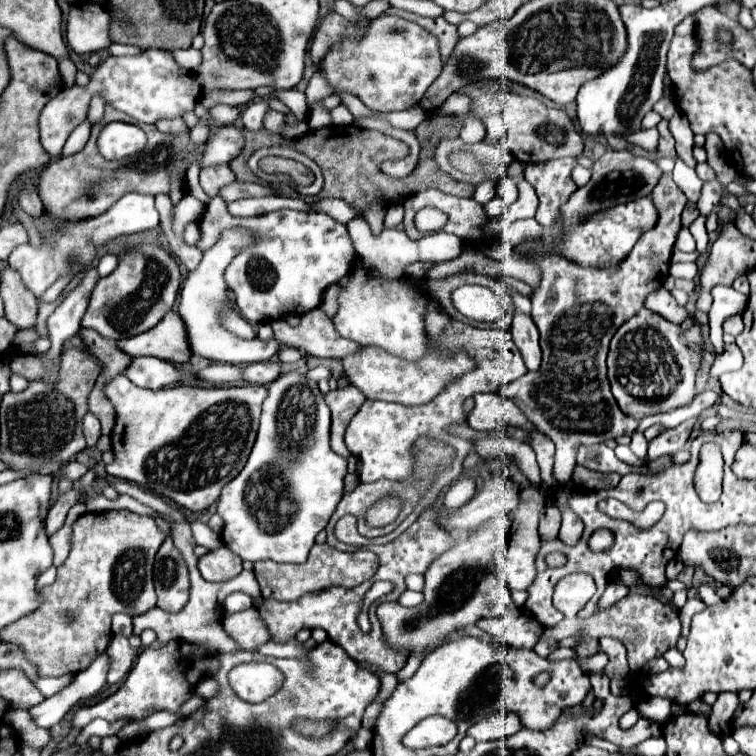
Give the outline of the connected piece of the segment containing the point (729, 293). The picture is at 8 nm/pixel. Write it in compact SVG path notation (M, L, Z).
M714 286L712 288L712 298L714 304L708 312L710 318L710 342L714 346L716 356L724 352L724 340L722 340L722 322L738 312L744 310L748 296L736 292L732 286Z

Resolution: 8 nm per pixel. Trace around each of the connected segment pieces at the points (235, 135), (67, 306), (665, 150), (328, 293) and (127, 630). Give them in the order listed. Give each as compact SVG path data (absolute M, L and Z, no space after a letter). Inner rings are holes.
M224 126L218 132L218 136L208 144L200 164L204 166L204 164L216 164L216 162L230 162L236 154L240 154L242 146L244 146L242 132L236 126Z
M96 268L86 270L82 282L64 298L64 302L48 318L52 346L42 354L42 361L45 365L50 366L60 356L66 340L78 332L80 320L88 308L90 296L92 296L98 280L100 280L100 276L98 276Z
M662 120L658 124L658 132L660 132L660 144L658 144L658 156L676 156L674 150L674 136L668 128L668 122Z
M332 284L332 286L328 286L326 290L324 290L324 294L322 294L322 310L326 312L326 314L330 314L330 318L336 314L336 310L338 310L338 292L340 292L340 286L338 284Z
M114 614L114 618L112 618L112 632L130 636L132 634L132 618L128 614Z

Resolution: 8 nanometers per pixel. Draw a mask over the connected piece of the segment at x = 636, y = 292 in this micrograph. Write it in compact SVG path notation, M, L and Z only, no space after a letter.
M670 174L660 178L651 196L658 210L658 222L640 236L624 262L608 270L582 268L554 256L552 248L554 242L558 242L556 230L542 230L536 220L516 220L502 234L508 248L528 250L530 236L536 236L538 242L542 282L532 296L532 318L540 328L542 366L538 374L528 372L510 386L504 386L497 394L514 402L536 428L556 440L558 454L554 478L560 484L570 480L578 444L600 444L608 438L630 436L638 428L638 420L622 414L610 392L606 378L606 354L618 326L630 320L642 308L644 298L658 290L668 276L670 256L682 226L681 215L686 206L686 196L678 190Z

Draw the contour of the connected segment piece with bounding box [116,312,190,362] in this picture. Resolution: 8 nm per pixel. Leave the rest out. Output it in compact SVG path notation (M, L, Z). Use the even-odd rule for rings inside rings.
M170 312L152 330L132 338L116 342L118 348L128 356L140 356L140 352L158 352L156 358L166 362L188 362L190 346L186 346L186 328L178 312Z

